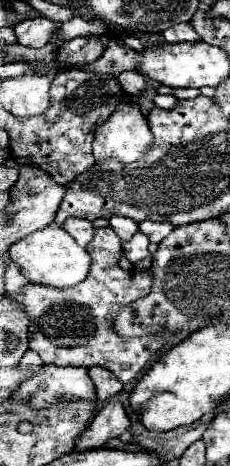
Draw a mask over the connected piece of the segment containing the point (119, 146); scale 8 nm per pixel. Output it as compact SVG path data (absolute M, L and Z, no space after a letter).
M121 102L107 122L97 126L93 156L97 162L105 158L119 158L129 164L149 150L151 140L153 136L141 108L135 102Z

